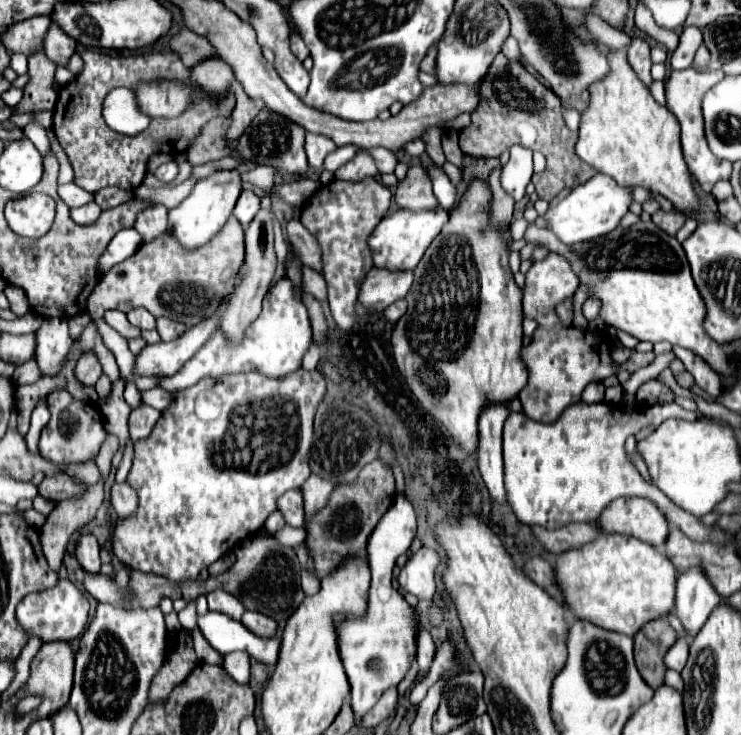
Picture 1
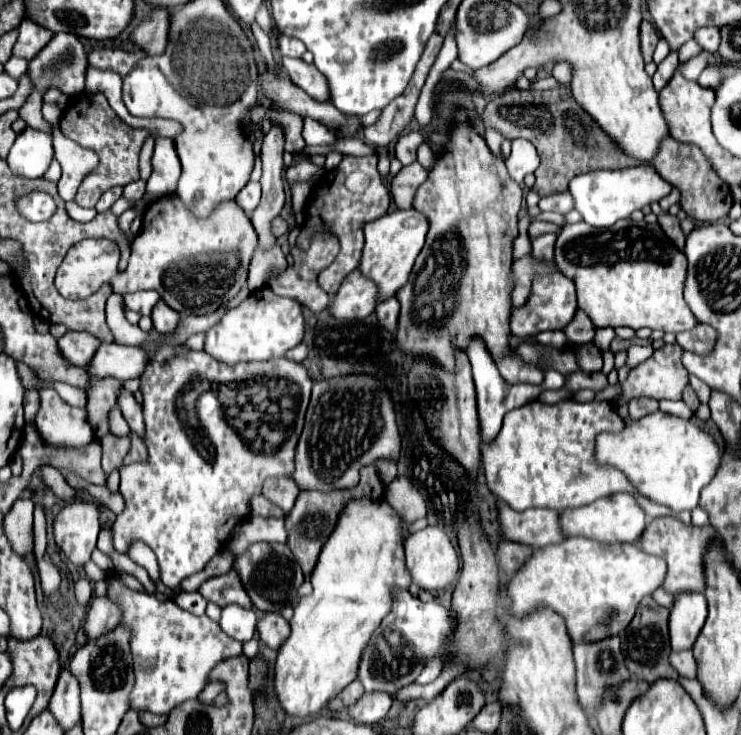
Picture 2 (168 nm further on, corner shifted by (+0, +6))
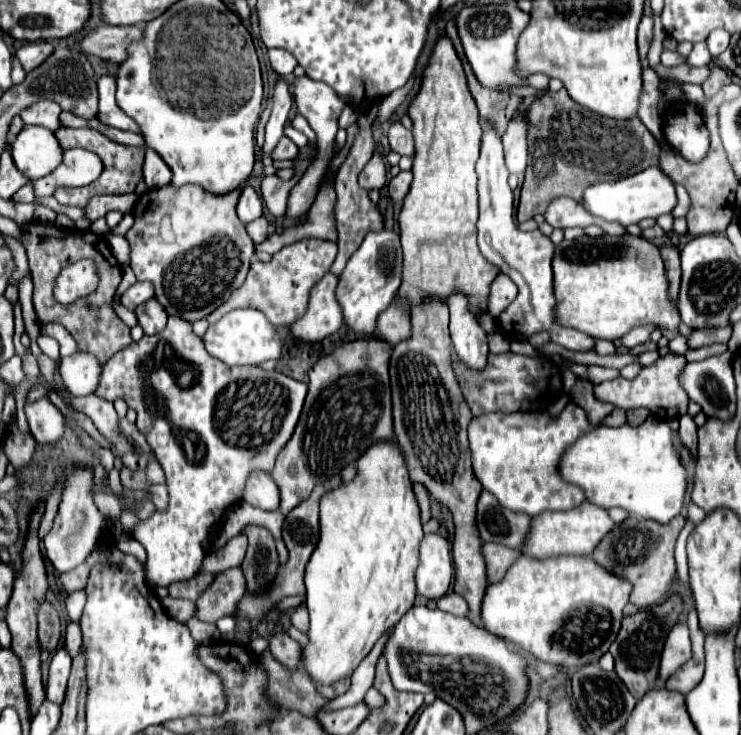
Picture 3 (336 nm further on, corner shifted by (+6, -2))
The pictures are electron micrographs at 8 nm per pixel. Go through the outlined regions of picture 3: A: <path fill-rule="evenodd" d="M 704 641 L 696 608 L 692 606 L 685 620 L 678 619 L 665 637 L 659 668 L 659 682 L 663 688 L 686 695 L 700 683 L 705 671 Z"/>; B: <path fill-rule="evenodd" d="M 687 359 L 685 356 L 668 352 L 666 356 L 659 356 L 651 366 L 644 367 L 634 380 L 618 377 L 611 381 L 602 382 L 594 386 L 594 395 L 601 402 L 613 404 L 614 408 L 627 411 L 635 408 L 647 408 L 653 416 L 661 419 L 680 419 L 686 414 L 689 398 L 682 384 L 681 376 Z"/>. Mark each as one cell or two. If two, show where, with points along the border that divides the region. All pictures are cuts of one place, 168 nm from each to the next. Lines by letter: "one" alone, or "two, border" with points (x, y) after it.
A: two, border (686, 620), (689, 628), (691, 655), (662, 684)
B: one

